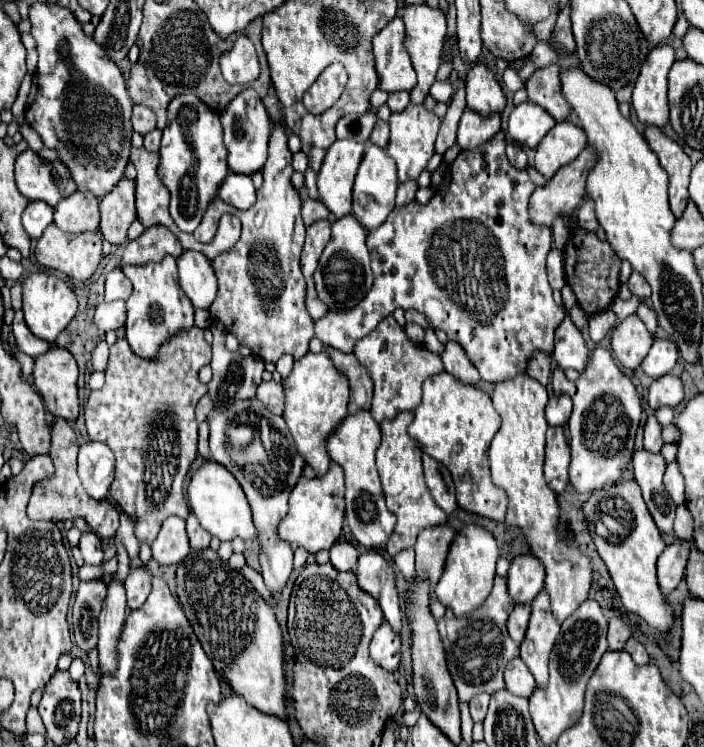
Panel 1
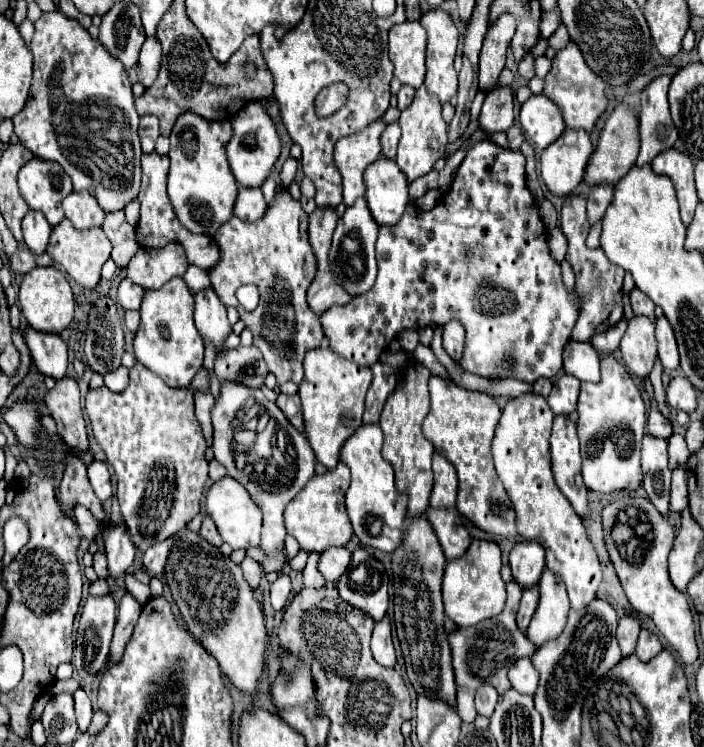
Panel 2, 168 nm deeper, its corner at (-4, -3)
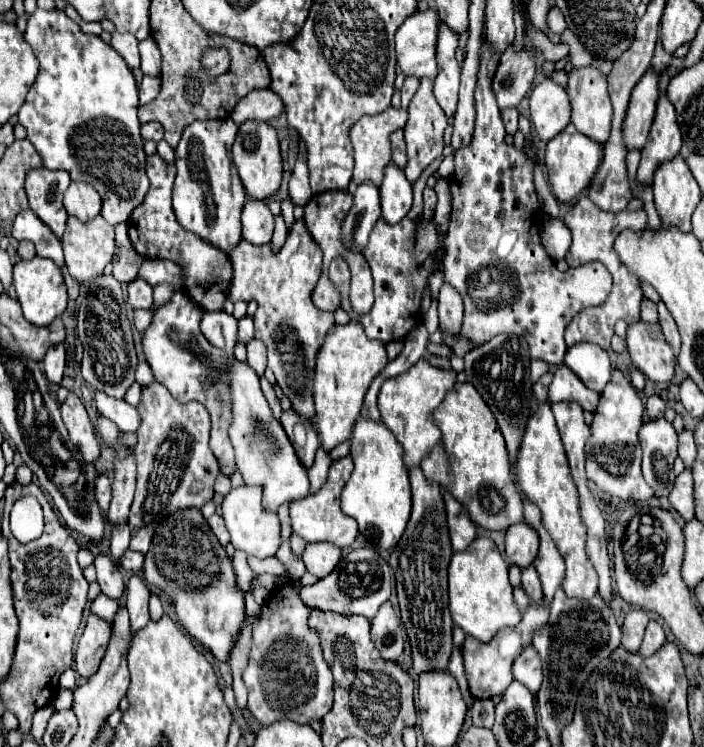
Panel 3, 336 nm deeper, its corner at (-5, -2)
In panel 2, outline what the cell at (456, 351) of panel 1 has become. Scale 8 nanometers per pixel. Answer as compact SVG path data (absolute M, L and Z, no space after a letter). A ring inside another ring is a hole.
M449 320L443 326L443 348L445 348L445 352L455 362L459 362L463 346L465 346L465 328L463 328L463 324L459 320Z

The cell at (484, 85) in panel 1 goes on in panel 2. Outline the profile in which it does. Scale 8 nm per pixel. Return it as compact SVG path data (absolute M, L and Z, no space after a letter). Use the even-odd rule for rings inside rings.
M501 14L497 20L491 22L479 56L479 88L491 90L493 86L497 86L497 78L499 72L505 68L505 56L515 28L515 18L511 14Z

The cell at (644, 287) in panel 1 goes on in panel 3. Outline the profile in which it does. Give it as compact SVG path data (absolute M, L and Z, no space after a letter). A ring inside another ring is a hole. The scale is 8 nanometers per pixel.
M642 299L642 311L640 311L640 319L646 323L656 323L658 321L658 313L656 313L656 303L652 303L650 299Z

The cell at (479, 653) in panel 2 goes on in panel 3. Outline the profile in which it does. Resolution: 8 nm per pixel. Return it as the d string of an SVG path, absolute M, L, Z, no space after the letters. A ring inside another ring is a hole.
M514 587L514 601L516 601L516 607L522 613L522 621L516 627L506 627L506 629L498 631L498 635L494 635L494 639L488 641L488 643L482 643L482 641L468 635L464 639L464 643L460 645L464 665L466 665L466 677L468 677L470 693L476 699L492 699L496 695L502 695L502 691L506 691L506 687L514 681L512 661L516 659L518 653L522 653L526 649L526 645L532 645L534 633L540 631L548 623L550 609L546 607L544 601L530 603L530 599L526 597L522 587Z

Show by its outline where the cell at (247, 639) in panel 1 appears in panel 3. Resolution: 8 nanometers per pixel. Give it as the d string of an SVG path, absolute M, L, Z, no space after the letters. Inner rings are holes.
M198 509L176 511L162 519L144 559L144 579L154 587L164 583L162 587L166 587L188 635L210 649L218 661L230 663L234 639L246 619L244 593L236 583L232 561Z

